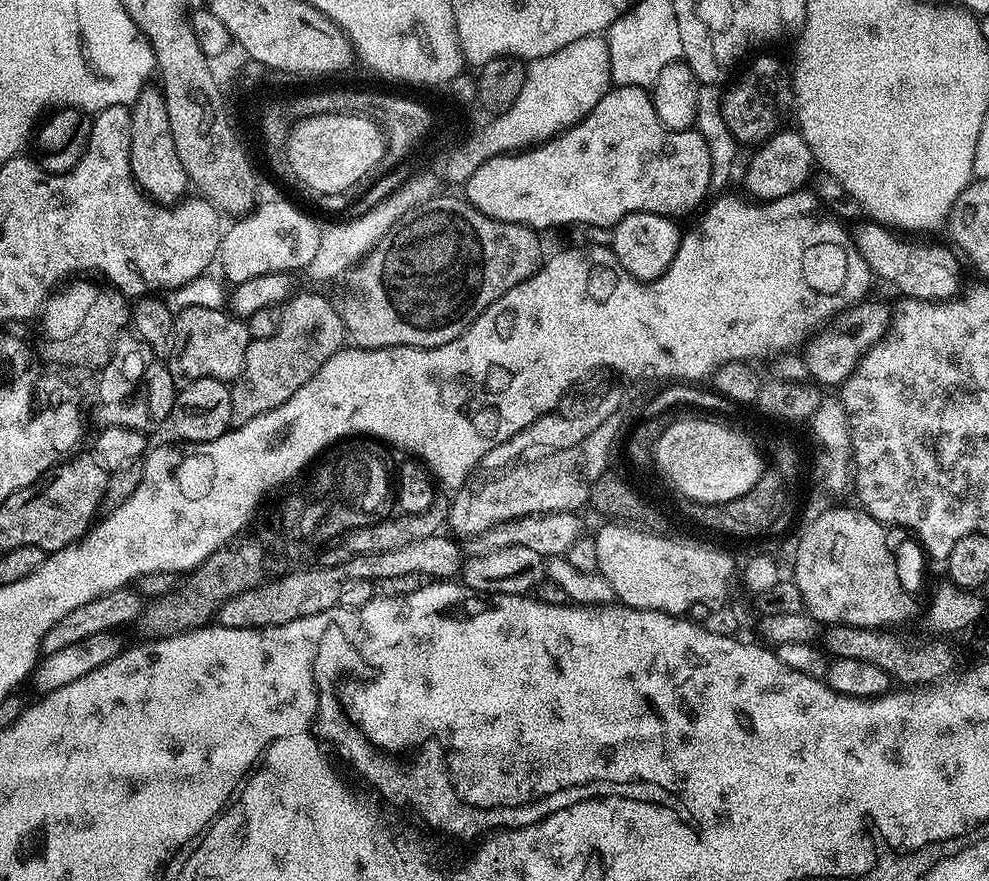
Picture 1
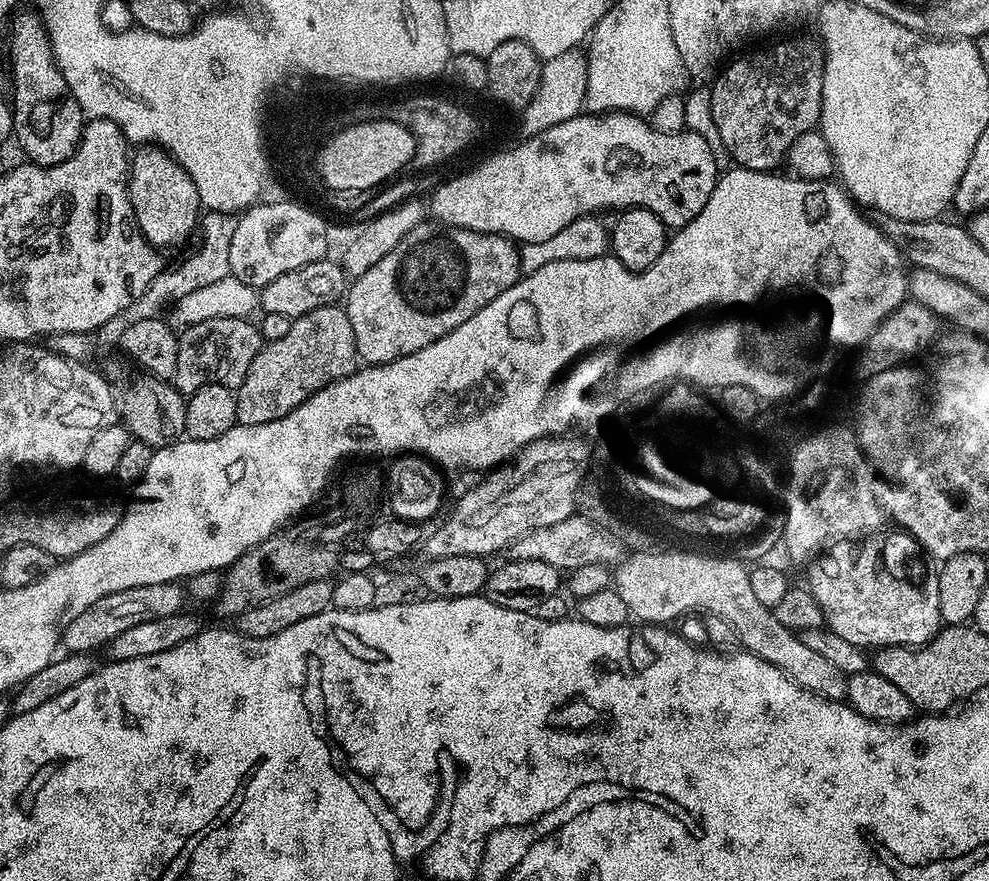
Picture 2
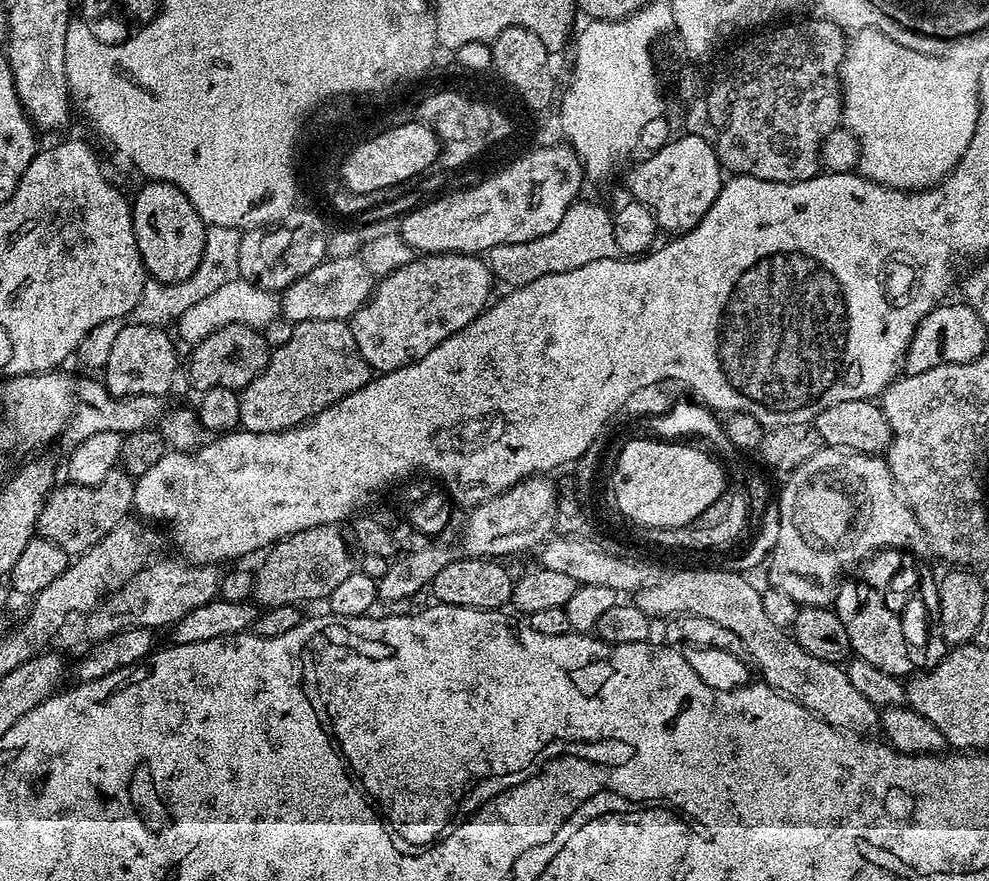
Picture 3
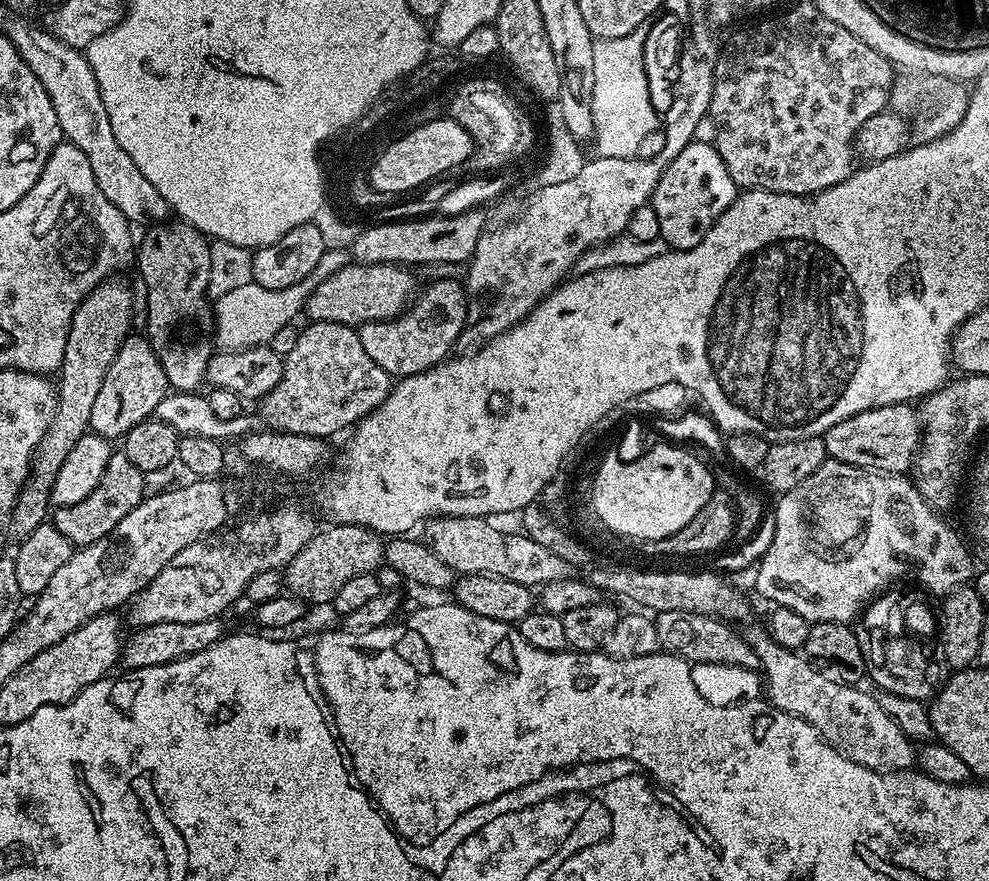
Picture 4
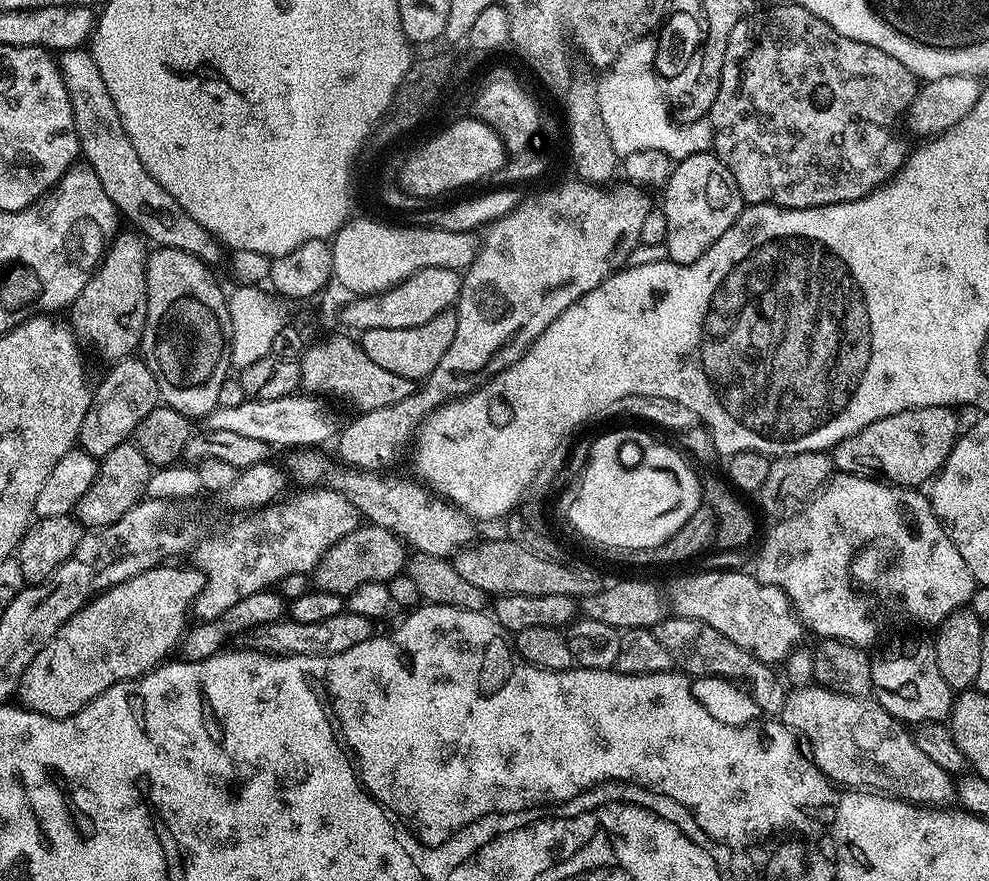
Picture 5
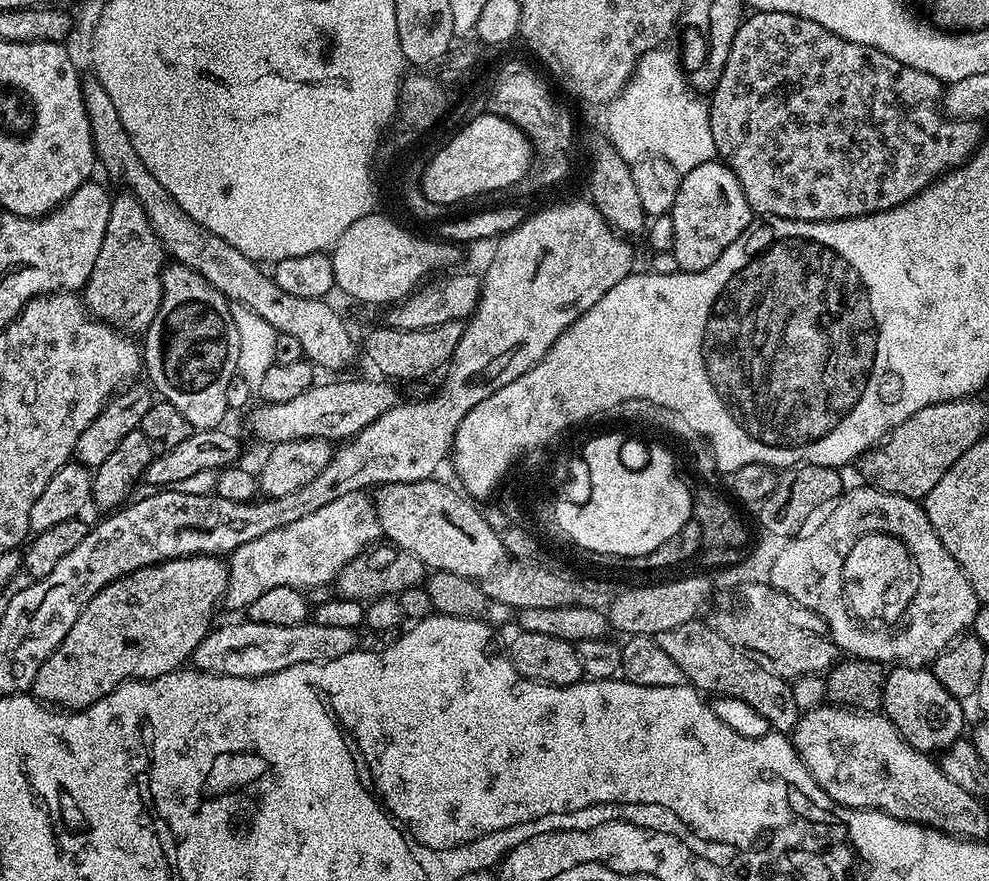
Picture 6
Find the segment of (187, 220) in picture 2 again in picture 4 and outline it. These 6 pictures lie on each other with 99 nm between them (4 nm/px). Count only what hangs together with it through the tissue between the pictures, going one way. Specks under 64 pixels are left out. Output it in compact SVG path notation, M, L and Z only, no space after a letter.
M172 223L149 227L141 240L139 237L134 260L140 263L140 280L148 291L142 296L147 304L146 339L158 354L158 362L162 362L169 389L195 392L206 380L209 353L204 352L204 339L209 339L214 328L213 305L208 295L211 243L194 226Z

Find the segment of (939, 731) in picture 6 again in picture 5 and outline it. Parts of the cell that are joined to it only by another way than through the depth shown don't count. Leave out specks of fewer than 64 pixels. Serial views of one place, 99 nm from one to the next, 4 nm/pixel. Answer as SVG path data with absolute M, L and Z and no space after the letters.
M896 640L872 656L872 692L877 704L908 726L935 724L949 719L954 690L938 671L936 646L928 640Z

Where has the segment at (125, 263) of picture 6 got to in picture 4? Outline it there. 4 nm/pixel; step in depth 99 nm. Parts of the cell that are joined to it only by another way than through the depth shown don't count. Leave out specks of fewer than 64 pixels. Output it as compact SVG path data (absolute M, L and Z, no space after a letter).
M120 278L103 280L94 290L90 290L90 294L86 294L78 310L74 310L70 334L66 338L66 354L58 373L56 413L46 434L42 436L42 442L38 442L36 453L32 455L28 481L24 483L8 520L7 531L12 532L13 541L25 540L30 530L38 530L38 526L49 519L52 486L54 478L58 478L58 466L66 462L66 454L74 450L74 442L78 442L78 438L89 431L90 406L94 406L98 390L102 390L102 378L106 378L110 362L114 362L122 342L133 331L134 293L116 279Z

